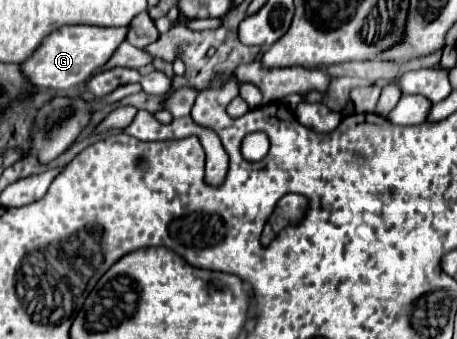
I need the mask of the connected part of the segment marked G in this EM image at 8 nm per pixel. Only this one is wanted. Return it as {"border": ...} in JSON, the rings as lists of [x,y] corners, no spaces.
{"border":[[[87,24],[61,26],[43,38],[41,46],[37,46],[27,62],[21,64],[21,72],[35,88],[51,88],[61,92],[79,86],[111,58],[113,50],[125,40],[125,30],[127,28],[99,28]]]}

